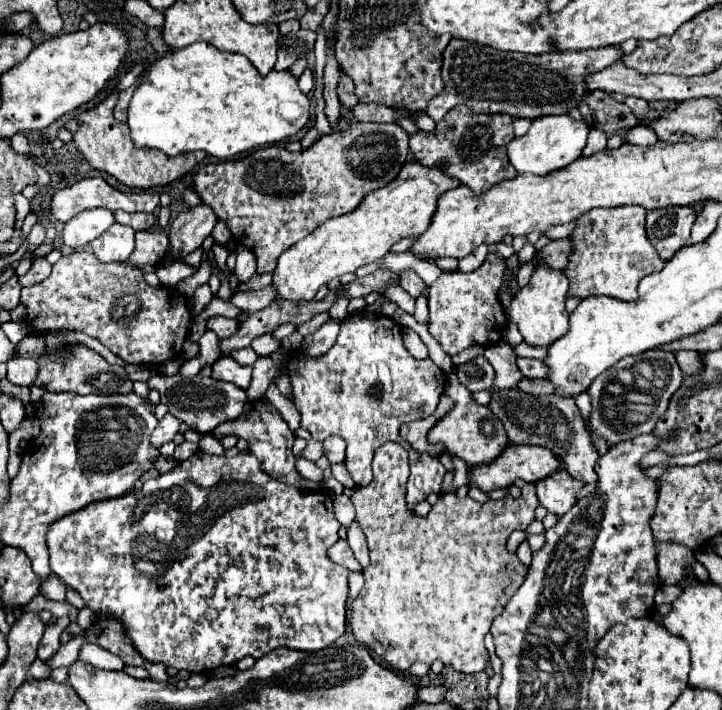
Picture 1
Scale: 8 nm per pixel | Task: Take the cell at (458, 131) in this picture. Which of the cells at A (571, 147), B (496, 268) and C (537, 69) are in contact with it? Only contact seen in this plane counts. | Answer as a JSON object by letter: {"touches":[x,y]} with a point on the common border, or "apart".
{"A":{"touches":[508,158]},"B":"apart","C":{"touches":[475,111]}}

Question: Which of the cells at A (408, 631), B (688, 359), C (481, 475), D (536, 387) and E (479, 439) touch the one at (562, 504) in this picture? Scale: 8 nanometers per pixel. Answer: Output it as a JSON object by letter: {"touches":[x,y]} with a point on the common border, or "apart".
{"A":{"touches":[536,494]},"B":"apart","C":{"touches":[548,476]},"D":"apart","E":"apart"}

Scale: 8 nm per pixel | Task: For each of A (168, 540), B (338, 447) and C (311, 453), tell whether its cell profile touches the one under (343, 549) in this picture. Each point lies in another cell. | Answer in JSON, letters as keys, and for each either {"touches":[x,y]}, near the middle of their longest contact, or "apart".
{"A":{"touches":[332,560]},"B":"apart","C":"apart"}

